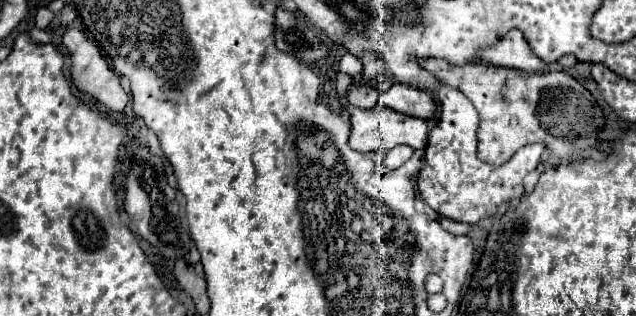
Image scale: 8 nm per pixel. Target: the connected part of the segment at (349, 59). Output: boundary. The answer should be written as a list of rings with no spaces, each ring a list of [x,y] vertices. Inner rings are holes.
[[[345,53],[343,57],[341,57],[341,63],[339,63],[339,71],[341,73],[347,73],[347,75],[351,75],[351,77],[355,77],[355,75],[359,75],[361,73],[361,61],[355,57],[355,55],[351,55],[351,53]]]

